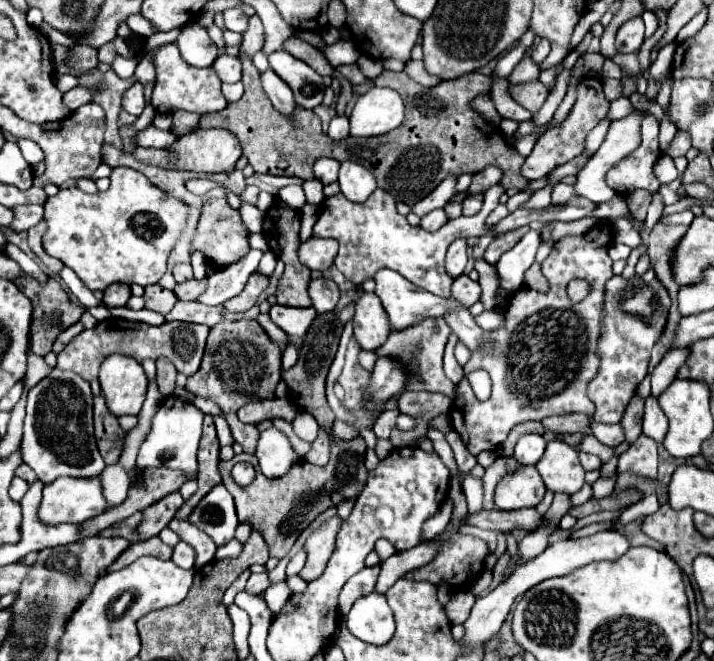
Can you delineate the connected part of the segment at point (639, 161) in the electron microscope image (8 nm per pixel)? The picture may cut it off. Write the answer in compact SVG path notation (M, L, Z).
M635 109L635 111L641 113L641 145L633 153L629 153L625 159L621 159L617 165L613 165L609 169L609 173L607 173L605 179L607 179L607 185L613 187L619 195L627 195L627 193L633 193L637 189L645 189L645 191L649 191L653 195L661 187L661 183L653 175L653 165L661 157L661 147L659 147L659 121L649 111L643 111L643 109Z

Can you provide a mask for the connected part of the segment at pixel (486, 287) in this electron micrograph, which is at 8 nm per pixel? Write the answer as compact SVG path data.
M475 259L475 269L479 273L479 285L483 289L481 301L485 309L495 309L495 291L499 287L495 265L489 265L485 259Z

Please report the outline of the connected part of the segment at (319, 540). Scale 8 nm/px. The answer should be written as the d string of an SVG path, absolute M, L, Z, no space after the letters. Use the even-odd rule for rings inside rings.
M335 515L335 517L327 519L323 525L319 525L305 541L307 563L305 563L303 571L299 573L305 581L313 581L325 571L329 555L333 553L333 547L335 547L335 535L337 535L339 527L341 527L341 519Z

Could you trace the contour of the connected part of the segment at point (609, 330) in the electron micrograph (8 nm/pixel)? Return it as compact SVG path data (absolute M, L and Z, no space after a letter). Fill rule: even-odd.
M649 269L643 277L639 277L639 275L635 275L631 279L611 277L605 283L603 305L611 305L611 313L603 309L603 329L601 329L601 337L597 343L597 355L599 355L601 363L599 363L599 373L587 387L587 395L595 405L595 415L592 420L597 423L615 424L621 421L625 407L629 405L629 399L635 395L639 383L647 375L647 365L651 359L653 345L659 341L659 337L663 335L665 325L667 325L671 297L669 297L667 289L661 285L661 281L657 279L655 271ZM641 285L649 285L653 289L651 315L645 319L623 311L623 301L627 299L627 295L631 297Z

